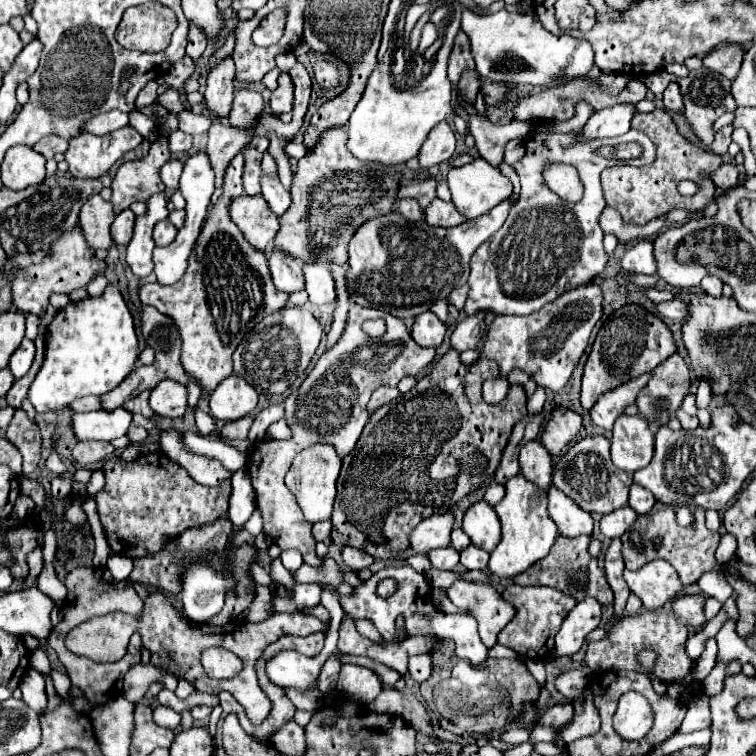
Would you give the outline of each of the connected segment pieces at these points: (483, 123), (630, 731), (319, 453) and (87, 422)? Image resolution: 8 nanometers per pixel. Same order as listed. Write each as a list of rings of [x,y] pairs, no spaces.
[[[465,103],[465,111],[469,113],[469,131],[475,137],[475,147],[479,155],[491,165],[499,165],[503,161],[503,147],[511,139],[525,139],[531,129],[531,121],[511,121],[507,125],[491,123],[489,119],[477,117],[475,107]]]
[[[625,693],[619,701],[613,725],[621,737],[627,741],[643,738],[653,725],[653,713],[645,697],[639,693]]]
[[[313,445],[313,447],[301,451],[293,459],[293,465],[285,477],[285,485],[295,495],[297,503],[309,523],[319,523],[319,521],[325,521],[331,517],[335,491],[337,491],[335,481],[339,477],[339,469],[341,469],[341,459],[337,459],[337,453],[329,445]]]
[[[119,407],[113,411],[91,411],[91,413],[75,413],[73,415],[73,429],[77,439],[99,439],[111,441],[115,437],[123,437],[129,429],[131,415]]]

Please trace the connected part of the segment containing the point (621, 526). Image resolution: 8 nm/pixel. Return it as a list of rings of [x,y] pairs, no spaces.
[[[621,507],[621,509],[617,509],[617,511],[609,513],[609,515],[603,515],[603,519],[601,519],[601,533],[607,539],[621,537],[635,519],[637,519],[637,513],[631,507]]]

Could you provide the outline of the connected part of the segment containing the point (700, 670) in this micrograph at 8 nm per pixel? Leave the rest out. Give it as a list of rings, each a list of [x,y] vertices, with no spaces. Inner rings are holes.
[[[710,638],[705,644],[705,651],[695,661],[694,668],[692,670],[693,678],[696,681],[702,682],[712,671],[715,666],[715,660],[717,657],[718,646],[715,638]]]

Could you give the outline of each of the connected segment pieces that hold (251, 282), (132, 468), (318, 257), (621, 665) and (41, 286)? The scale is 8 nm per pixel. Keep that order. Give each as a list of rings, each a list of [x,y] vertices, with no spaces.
[[[241,151],[227,165],[223,195],[205,217],[203,229],[189,255],[185,275],[175,285],[145,283],[139,287],[141,303],[159,309],[177,323],[183,339],[181,363],[185,371],[209,391],[213,391],[219,381],[233,373],[231,355],[243,335],[269,313],[281,309],[287,303],[287,295],[277,291],[271,281],[265,253],[253,251],[253,247],[245,243],[245,237],[241,237],[241,231],[229,219],[229,203],[243,193],[243,163],[245,157]]]
[[[163,451],[145,453],[133,461],[123,461],[113,455],[103,463],[107,485],[93,497],[97,513],[113,553],[131,559],[153,557],[167,541],[179,537],[185,529],[211,525],[227,515],[231,481],[219,487],[193,483],[185,469],[171,461]]]
[[[343,127],[323,131],[317,145],[297,163],[291,185],[293,203],[279,219],[281,231],[273,247],[303,263],[335,263],[349,269],[347,247],[351,237],[367,219],[391,213],[401,177],[399,165],[381,167],[375,161],[355,159],[347,149],[347,131]]]
[[[663,609],[661,611],[641,611],[639,615],[625,615],[619,623],[615,623],[605,641],[589,643],[585,661],[587,661],[587,667],[591,671],[635,669],[635,671],[645,673],[637,665],[635,653],[639,653],[643,649],[651,649],[651,651],[655,651],[659,655],[655,675],[661,681],[671,683],[675,679],[687,677],[687,673],[693,667],[693,661],[685,655],[685,641],[687,641],[687,625],[681,619],[677,619],[673,613],[667,613]]]
[[[75,227],[73,231],[67,231],[53,243],[53,255],[43,259],[43,263],[15,271],[13,305],[23,313],[33,313],[37,317],[43,317],[45,307],[49,305],[51,293],[71,293],[73,289],[85,287],[95,275],[103,273],[105,269],[107,269],[107,263],[103,259],[97,259],[95,251],[83,239],[79,227]]]

